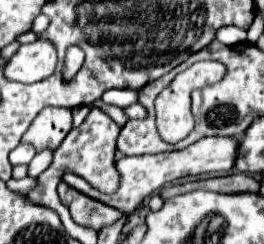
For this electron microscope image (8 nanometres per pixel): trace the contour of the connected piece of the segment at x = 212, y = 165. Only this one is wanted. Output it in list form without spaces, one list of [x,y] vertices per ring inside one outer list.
[[[206,137],[202,141],[196,141],[194,145],[182,149],[182,151],[166,151],[166,153],[156,153],[156,155],[136,155],[136,157],[122,157],[120,161],[116,161],[118,171],[122,175],[120,181],[120,189],[114,195],[104,195],[98,193],[96,189],[92,189],[86,181],[82,181],[82,177],[66,173],[62,177],[64,183],[68,183],[70,187],[78,189],[80,193],[98,199],[106,205],[112,205],[124,213],[134,213],[142,201],[146,197],[150,197],[154,191],[160,191],[166,183],[172,183],[180,177],[188,177],[188,175],[200,175],[200,173],[220,173],[220,171],[230,171],[236,163],[238,157],[238,139],[234,137]]]

